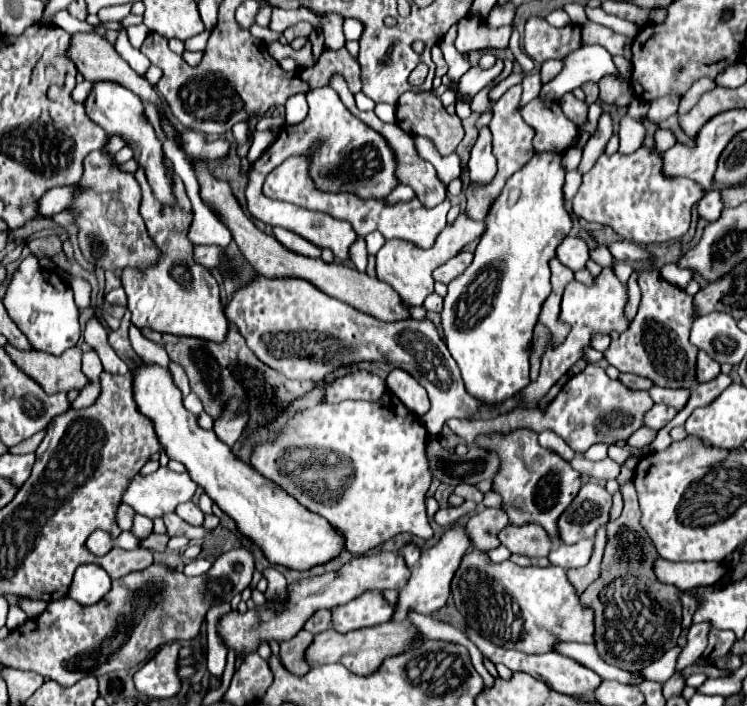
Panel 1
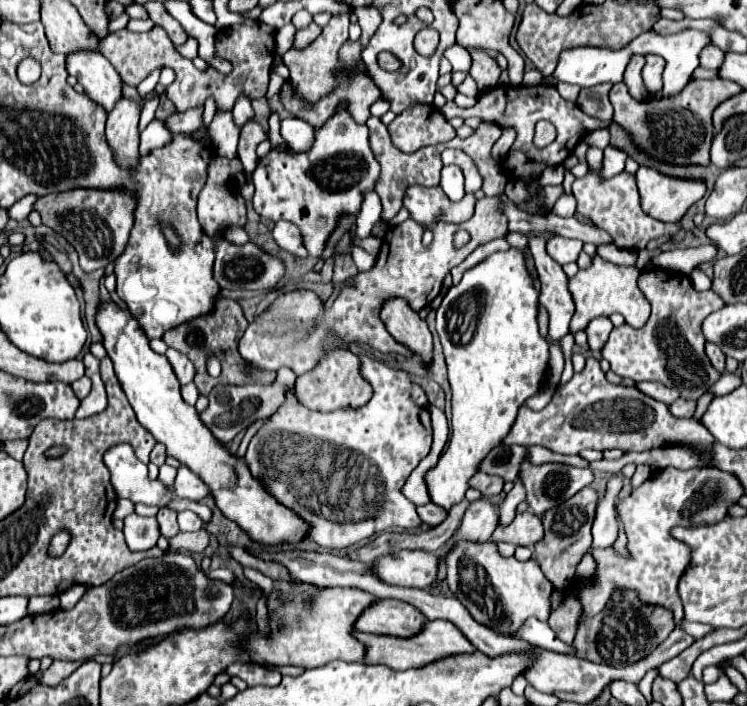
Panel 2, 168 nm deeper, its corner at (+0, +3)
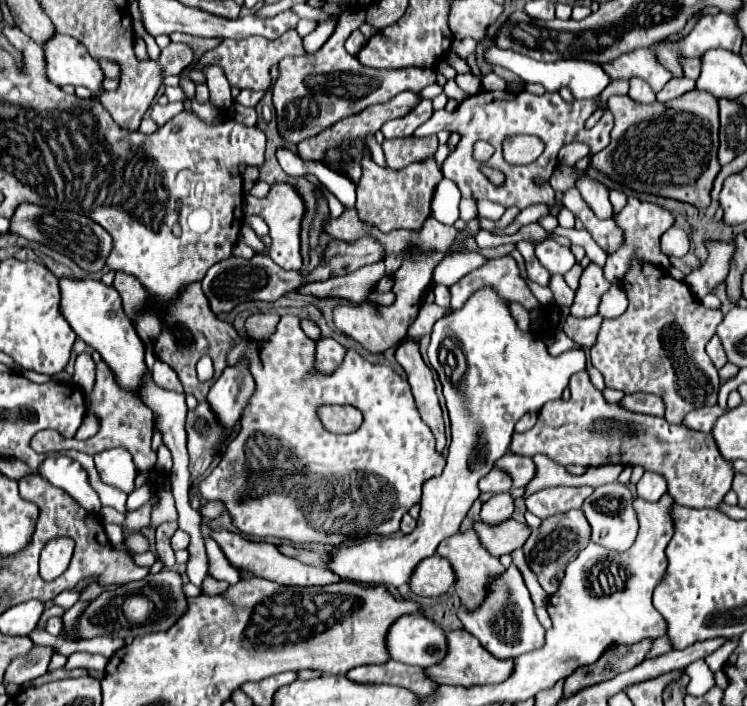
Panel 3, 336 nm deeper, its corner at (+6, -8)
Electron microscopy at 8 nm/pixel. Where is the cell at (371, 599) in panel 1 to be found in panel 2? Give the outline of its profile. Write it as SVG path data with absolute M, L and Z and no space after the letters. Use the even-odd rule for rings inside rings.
M378 600L364 612L364 616L358 618L356 628L366 634L408 638L420 632L424 622L426 618L418 612L418 608L402 600Z

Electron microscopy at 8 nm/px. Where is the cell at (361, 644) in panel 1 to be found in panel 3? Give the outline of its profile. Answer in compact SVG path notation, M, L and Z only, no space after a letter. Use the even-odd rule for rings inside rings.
M460 629L460 631L446 631L446 657L432 665L426 667L424 673L430 681L434 683L450 683L450 685L492 685L492 683L500 683L502 679L506 679L506 675L510 675L510 667L512 661L500 661L494 659L494 655L490 655L480 643L478 639L474 639L474 635L470 635L468 631Z

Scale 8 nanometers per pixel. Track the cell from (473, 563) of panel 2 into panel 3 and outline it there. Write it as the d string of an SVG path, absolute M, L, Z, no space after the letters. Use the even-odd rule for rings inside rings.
M476 531L456 533L456 535L452 535L450 539L444 539L444 541L440 543L440 547L438 547L438 555L450 561L450 565L452 565L452 569L454 569L454 577L456 577L456 581L454 581L454 591L456 591L456 595L460 597L462 607L468 609L468 611L472 611L472 609L476 609L476 607L480 607L480 605L484 603L490 581L492 581L494 577L498 577L498 575L504 573L502 563L500 563L496 557L492 557L492 555L480 545L480 539L478 539Z

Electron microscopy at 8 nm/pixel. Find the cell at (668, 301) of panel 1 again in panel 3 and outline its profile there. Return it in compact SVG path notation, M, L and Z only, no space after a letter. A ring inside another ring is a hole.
M632 261L630 271L622 279L622 287L630 305L626 313L618 319L604 319L598 341L590 351L592 365L604 375L606 387L620 389L624 393L644 391L662 397L666 403L664 419L670 423L680 423L686 411L704 405L714 405L720 387L720 377L716 367L710 363L710 357L706 355L704 347L708 339L716 333L716 327L724 317L722 311L706 309L692 295L690 287L686 287L684 281L676 281L668 275L668 271L644 261Z

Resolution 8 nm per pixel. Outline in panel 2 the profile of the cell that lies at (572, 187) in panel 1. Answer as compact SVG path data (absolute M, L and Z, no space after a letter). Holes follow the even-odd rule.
M570 194L570 196L558 198L556 204L554 204L554 212L558 216L574 216L576 214L576 200L574 200L574 196Z

